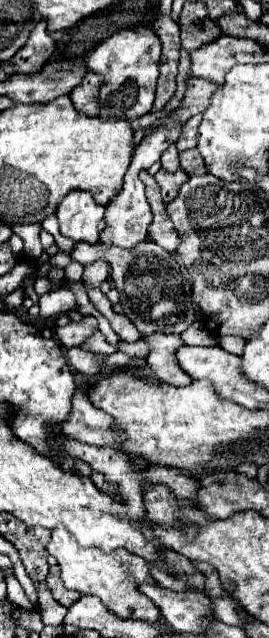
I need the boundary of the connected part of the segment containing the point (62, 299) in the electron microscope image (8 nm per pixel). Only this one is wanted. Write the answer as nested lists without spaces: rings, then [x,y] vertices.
[[[71,288],[43,294],[39,298],[39,308],[41,308],[41,314],[39,314],[41,320],[57,318],[59,314],[65,314],[65,312],[75,308],[75,294],[71,292]]]

